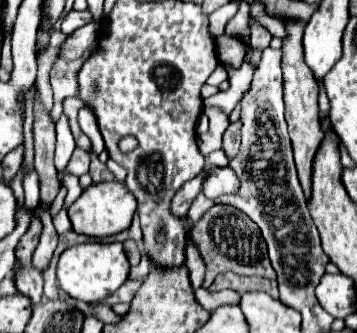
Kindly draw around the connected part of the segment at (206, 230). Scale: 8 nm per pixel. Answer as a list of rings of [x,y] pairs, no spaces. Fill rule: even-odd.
[[[215,204],[191,230],[191,240],[193,244],[197,244],[201,258],[205,262],[205,280],[203,280],[203,288],[209,288],[211,282],[215,280],[217,274],[223,272],[235,272],[235,274],[245,274],[245,276],[265,276],[265,278],[275,278],[275,270],[269,262],[267,256],[267,246],[265,240],[257,228],[257,224],[253,224],[253,220],[249,220],[243,212],[239,212],[237,208],[229,208],[223,204]]]

